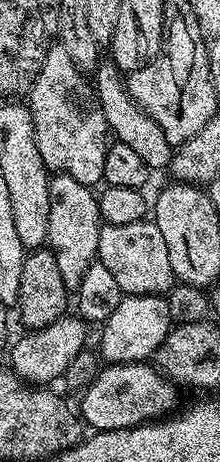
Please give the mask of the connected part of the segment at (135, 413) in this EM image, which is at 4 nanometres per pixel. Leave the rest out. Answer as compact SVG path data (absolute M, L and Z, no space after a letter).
M145 362L105 364L95 376L95 380L91 380L91 384L85 387L80 395L82 398L79 414L84 425L97 432L128 430L131 426L156 422L174 413L178 405L176 392L178 393L174 383L170 382L154 365Z

